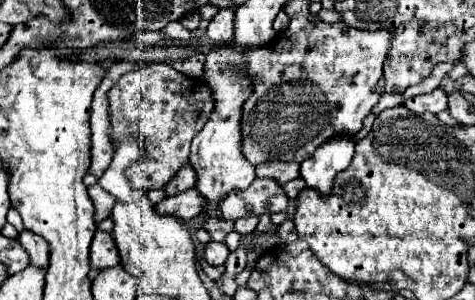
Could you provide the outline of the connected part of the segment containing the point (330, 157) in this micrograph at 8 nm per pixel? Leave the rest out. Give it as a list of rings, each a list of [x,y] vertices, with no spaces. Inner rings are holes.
[[[333,139],[333,143],[323,143],[309,159],[305,159],[305,163],[301,163],[299,175],[309,189],[315,189],[321,197],[329,197],[335,175],[349,167],[353,153],[353,139]]]

